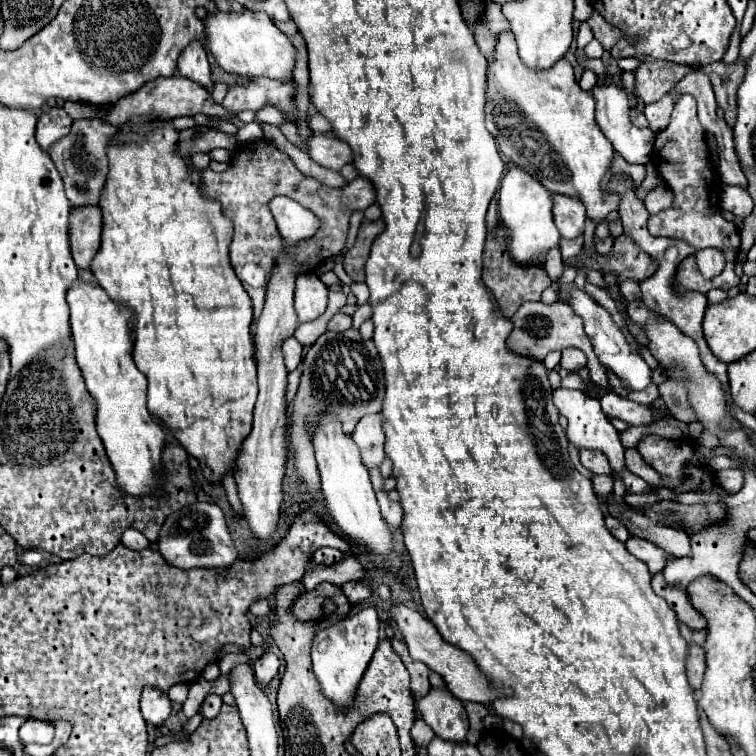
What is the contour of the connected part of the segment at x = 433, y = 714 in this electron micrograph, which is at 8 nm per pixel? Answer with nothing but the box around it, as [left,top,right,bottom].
[416,688,468,740]

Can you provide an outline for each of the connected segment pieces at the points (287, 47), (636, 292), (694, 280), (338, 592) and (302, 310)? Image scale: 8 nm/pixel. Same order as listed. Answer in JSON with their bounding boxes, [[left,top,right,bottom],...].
[[204,12,294,80],[619,280,641,301],[678,256,716,294],[294,584,350,620],[296,274,328,322]]

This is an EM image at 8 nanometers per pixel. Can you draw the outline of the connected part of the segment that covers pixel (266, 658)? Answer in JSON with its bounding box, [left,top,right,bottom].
[252,652,280,684]

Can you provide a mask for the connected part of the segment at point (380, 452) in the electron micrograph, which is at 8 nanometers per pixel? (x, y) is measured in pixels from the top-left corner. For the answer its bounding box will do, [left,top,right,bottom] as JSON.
[352,414,384,468]

